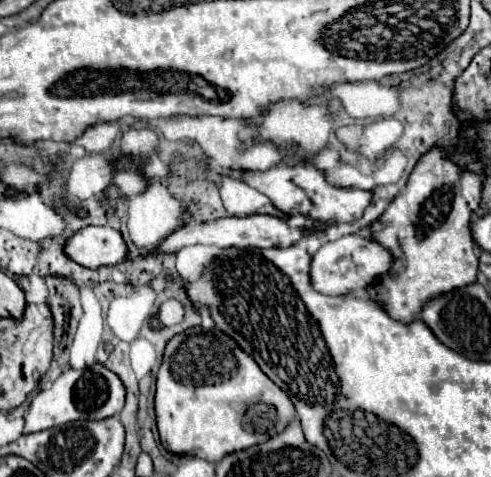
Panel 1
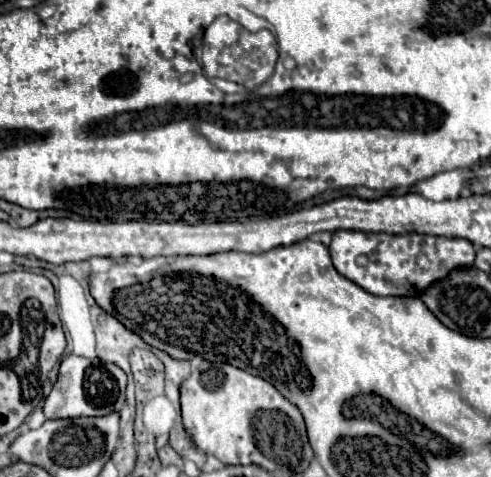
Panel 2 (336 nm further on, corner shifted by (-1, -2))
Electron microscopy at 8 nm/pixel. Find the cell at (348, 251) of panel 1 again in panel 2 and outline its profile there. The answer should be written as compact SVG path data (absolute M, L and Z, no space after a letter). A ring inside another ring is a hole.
M335 231L329 245L335 269L371 295L421 295L431 283L457 267L471 267L475 247L467 239L431 237L419 233L389 235L363 231Z

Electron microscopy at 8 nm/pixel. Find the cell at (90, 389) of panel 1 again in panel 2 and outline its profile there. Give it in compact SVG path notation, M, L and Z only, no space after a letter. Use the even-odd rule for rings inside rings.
M67 355L61 361L59 379L53 385L51 395L45 399L43 411L49 419L109 415L113 411L121 411L125 403L125 385L127 385L127 375L117 365L79 355Z

